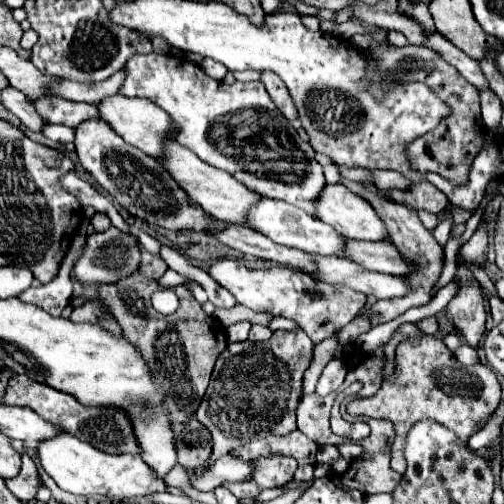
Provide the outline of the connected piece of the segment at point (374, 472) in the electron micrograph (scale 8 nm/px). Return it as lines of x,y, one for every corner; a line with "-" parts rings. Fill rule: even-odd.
369,419
369,425
371,425
371,435
367,437
367,463
357,465
355,483
353,479
343,479
341,483
351,489
359,489
363,495
391,493
393,487
397,487
397,483
401,481
401,475
397,475
389,467
391,445
395,439
393,423
383,419

